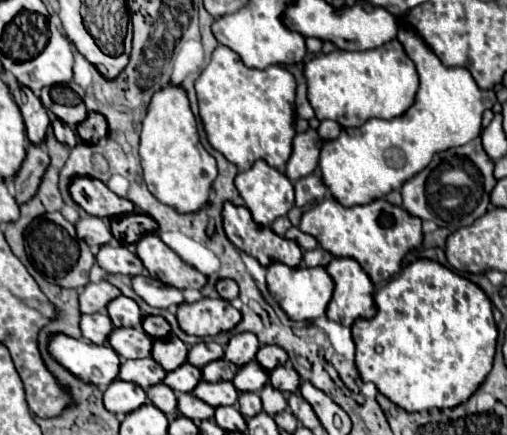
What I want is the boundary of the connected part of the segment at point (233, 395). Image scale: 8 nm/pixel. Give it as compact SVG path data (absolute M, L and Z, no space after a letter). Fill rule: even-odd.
M200 381L192 395L196 395L198 399L202 399L204 403L208 403L210 407L220 407L220 405L234 405L238 401L238 391L236 387L228 381L228 383L208 383L208 381Z

